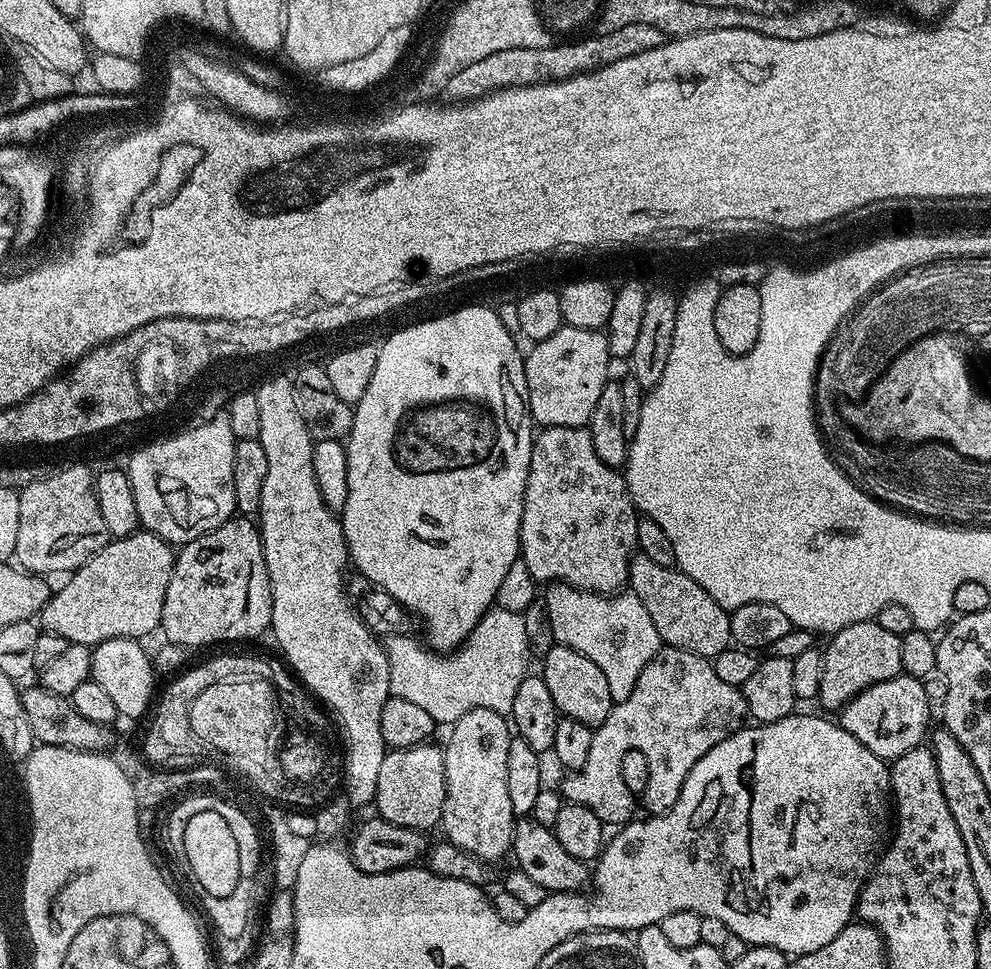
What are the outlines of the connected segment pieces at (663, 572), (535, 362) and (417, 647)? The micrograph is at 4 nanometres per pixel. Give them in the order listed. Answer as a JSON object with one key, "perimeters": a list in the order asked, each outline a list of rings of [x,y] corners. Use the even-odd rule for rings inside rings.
{"perimeters":[[[[637,551],[628,564],[627,587],[638,598],[638,602],[642,602],[642,606],[646,606],[646,611],[649,612],[654,627],[658,629],[661,641],[667,647],[711,658],[722,654],[722,650],[726,650],[733,643],[729,609],[718,606],[718,602],[714,602],[714,598],[710,598],[710,594],[706,594],[706,590],[702,590],[702,586],[698,586],[698,582],[694,582],[694,578],[681,572],[679,568],[658,566],[658,562],[646,558],[646,554]]],[[[564,324],[550,338],[535,341],[532,348],[524,356],[524,377],[528,395],[528,415],[540,428],[550,426],[570,426],[571,428],[585,427],[594,414],[594,406],[598,406],[598,398],[602,390],[610,383],[608,376],[608,337],[600,330],[582,330],[569,324]]],[[[495,606],[489,608],[483,618],[478,622],[478,626],[472,633],[464,639],[464,643],[458,648],[452,649],[450,652],[434,652],[431,648],[425,646],[423,643],[418,644],[412,640],[411,635],[407,636],[389,636],[383,641],[384,653],[386,654],[386,662],[390,664],[390,693],[398,698],[406,698],[406,702],[414,702],[421,708],[426,710],[426,714],[430,714],[430,718],[436,721],[440,726],[451,726],[456,723],[458,718],[462,718],[462,714],[470,714],[470,710],[475,708],[485,708],[486,710],[494,710],[501,714],[511,713],[514,706],[514,697],[518,695],[518,686],[522,686],[525,676],[529,675],[530,668],[528,668],[528,660],[530,661],[530,653],[528,650],[528,643],[526,642],[526,622],[524,621],[524,613],[515,612],[514,610],[502,610]]]]}

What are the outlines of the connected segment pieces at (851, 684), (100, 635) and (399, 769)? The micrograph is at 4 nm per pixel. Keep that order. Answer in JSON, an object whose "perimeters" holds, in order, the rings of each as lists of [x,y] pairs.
{"perimeters":[[[[875,619],[863,620],[846,626],[829,640],[832,641],[829,642],[828,648],[823,649],[822,686],[818,697],[818,704],[824,708],[839,710],[845,704],[849,704],[855,696],[862,694],[862,690],[901,675],[900,637],[878,626]]],[[[137,530],[128,536],[115,537],[98,554],[94,555],[75,572],[60,589],[53,591],[38,617],[43,631],[58,634],[70,644],[95,646],[110,638],[140,640],[160,628],[162,606],[166,602],[166,586],[175,564],[175,551],[167,541],[147,530]]],[[[436,742],[415,744],[412,748],[393,748],[385,751],[382,767],[378,769],[375,811],[384,820],[398,826],[410,826],[427,833],[444,819],[446,802],[446,770],[444,749]]]]}

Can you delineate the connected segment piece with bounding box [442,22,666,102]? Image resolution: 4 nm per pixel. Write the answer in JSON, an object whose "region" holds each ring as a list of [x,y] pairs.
{"region":[[[630,22],[626,26],[618,26],[618,30],[591,35],[573,44],[554,42],[545,48],[515,48],[498,50],[498,54],[486,54],[486,58],[479,62],[470,62],[466,70],[458,70],[458,74],[454,74],[454,78],[444,84],[443,95],[448,95],[445,97],[449,101],[463,102],[476,100],[498,88],[523,88],[525,84],[548,84],[551,80],[565,80],[583,72],[593,72],[602,66],[610,66],[622,58],[654,50],[666,40],[662,30],[642,22]]]}

